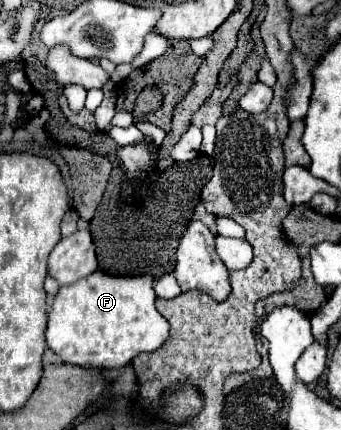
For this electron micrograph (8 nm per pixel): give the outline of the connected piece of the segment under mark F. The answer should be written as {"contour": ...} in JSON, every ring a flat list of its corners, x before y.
{"contour":[[97,269,89,277,81,281,69,283,59,287,59,293,53,299,49,317,47,317,47,345,49,349,59,355,65,363,73,365,91,365,103,369,115,369,129,363,139,353,151,353,159,349,169,335,169,323,161,317,155,309,155,291,153,279,149,275,141,277,125,277,125,275,111,275,105,269]]}

